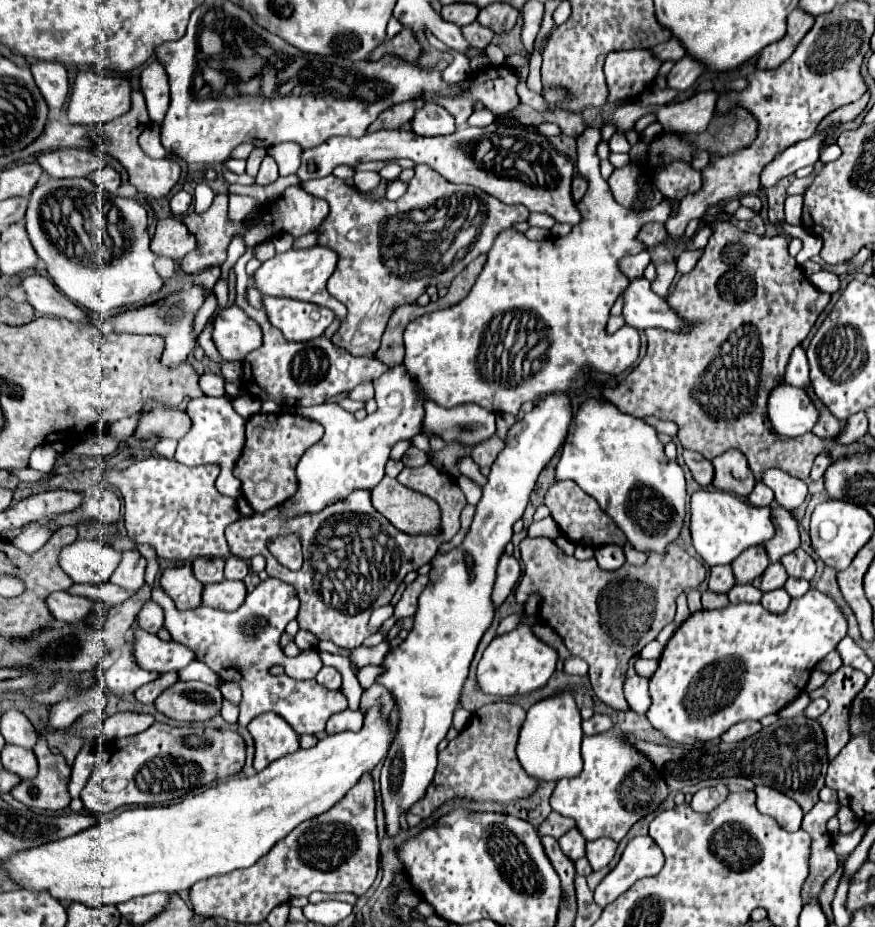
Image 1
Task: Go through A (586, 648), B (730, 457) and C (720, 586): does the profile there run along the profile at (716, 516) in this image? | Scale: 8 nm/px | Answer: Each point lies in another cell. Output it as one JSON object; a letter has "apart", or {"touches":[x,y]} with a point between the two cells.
{"A":{"touches":[698,558]},"B":{"touches":[728,491]},"C":{"touches":[720,564]}}

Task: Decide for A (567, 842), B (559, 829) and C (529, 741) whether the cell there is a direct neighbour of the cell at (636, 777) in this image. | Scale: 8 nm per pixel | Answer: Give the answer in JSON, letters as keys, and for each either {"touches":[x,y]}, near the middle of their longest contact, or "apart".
{"A":{"touches":[581,834]},"B":{"touches":[565,816]},"C":{"touches":[582,763]}}

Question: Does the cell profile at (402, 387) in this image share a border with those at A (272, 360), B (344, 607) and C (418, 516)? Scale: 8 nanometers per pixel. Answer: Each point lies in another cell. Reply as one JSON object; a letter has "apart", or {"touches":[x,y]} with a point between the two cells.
{"A":{"touches":[310,404]},"B":{"touches":[324,508]},"C":{"touches":[378,483]}}

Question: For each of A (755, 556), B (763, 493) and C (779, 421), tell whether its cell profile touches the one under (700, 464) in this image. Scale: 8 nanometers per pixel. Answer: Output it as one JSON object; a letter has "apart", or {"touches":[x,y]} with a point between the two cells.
{"A":"apart","B":"apart","C":"apart"}

